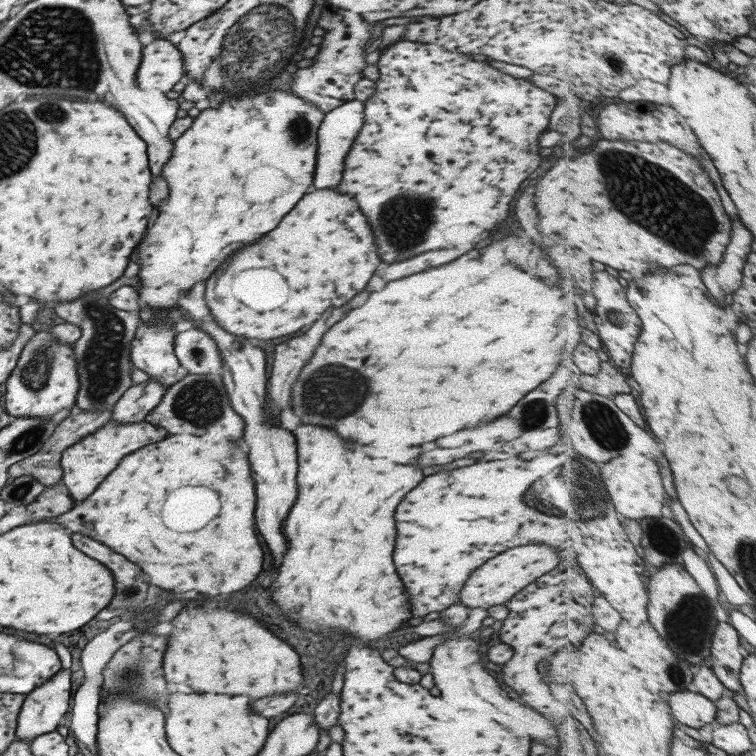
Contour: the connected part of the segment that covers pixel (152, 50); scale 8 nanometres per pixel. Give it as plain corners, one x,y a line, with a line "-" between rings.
153,39
143,46
136,82
151,94
164,94
172,90
185,74
182,54
169,39

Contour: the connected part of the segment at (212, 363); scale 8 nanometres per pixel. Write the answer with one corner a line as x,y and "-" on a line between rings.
200,329
179,330
175,336
174,352
179,363
192,374
223,373
222,354
214,339

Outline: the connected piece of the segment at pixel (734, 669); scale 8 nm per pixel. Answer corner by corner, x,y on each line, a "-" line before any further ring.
721,621
713,644
713,666
729,694
745,692
742,673
747,654
742,647
739,630
730,622

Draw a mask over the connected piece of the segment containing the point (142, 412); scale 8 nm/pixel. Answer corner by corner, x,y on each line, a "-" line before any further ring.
154,377
140,384
132,385
116,402
110,422
136,424
145,421
146,416
162,401
167,388

